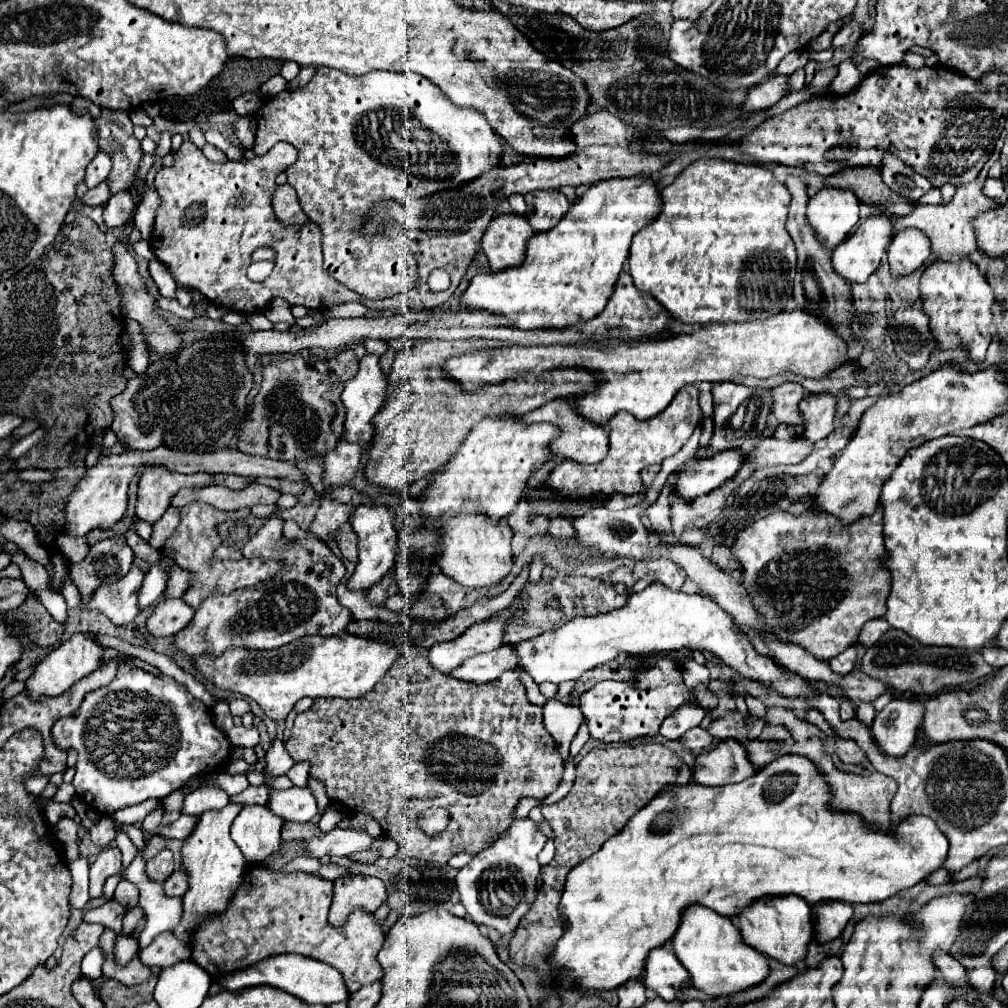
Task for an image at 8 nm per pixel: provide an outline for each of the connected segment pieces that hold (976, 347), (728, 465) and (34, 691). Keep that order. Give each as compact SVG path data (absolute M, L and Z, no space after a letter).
M967 257L957 261L935 261L923 271L919 291L923 311L929 315L937 349L963 349L975 363L981 363L993 339L991 305L995 303L995 297L991 285L987 283L987 277L979 271L979 267Z
M723 451L711 459L695 459L691 465L677 471L673 491L685 501L693 501L721 487L727 479L733 479L741 465L741 451Z
M77 633L67 643L59 645L57 649L53 649L49 655L43 657L43 661L35 667L33 675L25 681L25 691L33 701L39 701L43 697L57 697L63 691L67 691L73 683L77 683L79 679L93 673L103 661L103 657L105 657L105 649L97 645L95 635Z

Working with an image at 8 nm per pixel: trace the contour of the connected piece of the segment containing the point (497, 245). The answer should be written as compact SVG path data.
M499 215L495 217L483 239L481 247L489 259L491 271L503 271L507 267L519 267L523 263L523 251L533 229L523 215Z

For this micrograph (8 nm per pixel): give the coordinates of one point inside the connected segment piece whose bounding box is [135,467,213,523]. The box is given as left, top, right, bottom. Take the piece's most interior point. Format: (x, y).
(157, 485)

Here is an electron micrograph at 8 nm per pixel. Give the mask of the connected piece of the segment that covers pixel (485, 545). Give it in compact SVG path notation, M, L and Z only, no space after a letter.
M459 515L447 517L443 523L443 555L439 557L439 567L443 575L449 575L457 583L469 589L487 589L499 585L513 569L513 549L507 521L491 521L483 515Z

